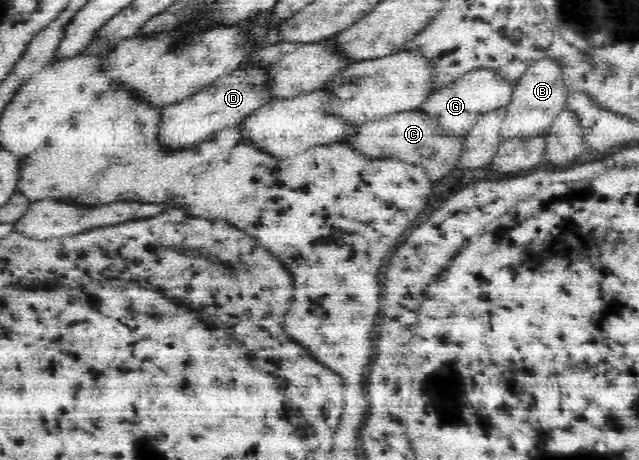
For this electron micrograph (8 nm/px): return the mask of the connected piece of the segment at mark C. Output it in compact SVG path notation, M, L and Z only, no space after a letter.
M418 109L400 111L375 121L356 125L352 136L345 142L368 158L389 158L414 166L421 166L431 181L440 180L450 170L455 170L464 150L465 137L446 135L442 127Z

